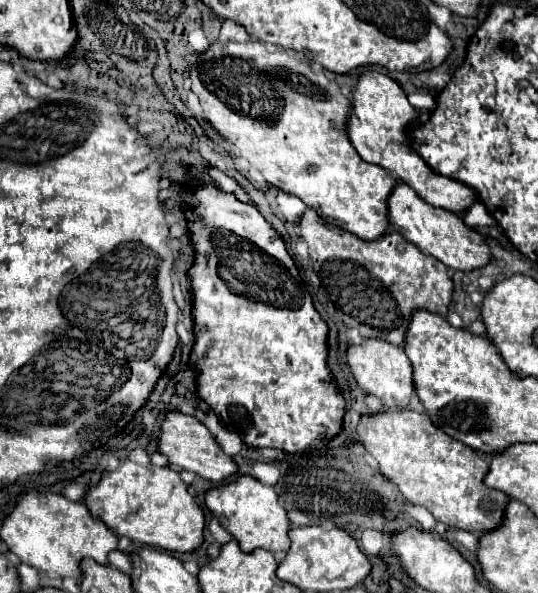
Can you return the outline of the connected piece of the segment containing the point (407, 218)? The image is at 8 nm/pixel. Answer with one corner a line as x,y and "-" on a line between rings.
399,181
395,185
393,193
389,195
387,205
389,205
391,229
401,233
407,241
417,245
427,255
437,257
447,267
459,269
459,271
471,271
471,269
479,269
489,263
489,259
491,259
489,247
475,229
467,227
463,223
463,219
459,219
457,213
425,203
421,197
417,197
417,193
407,183

